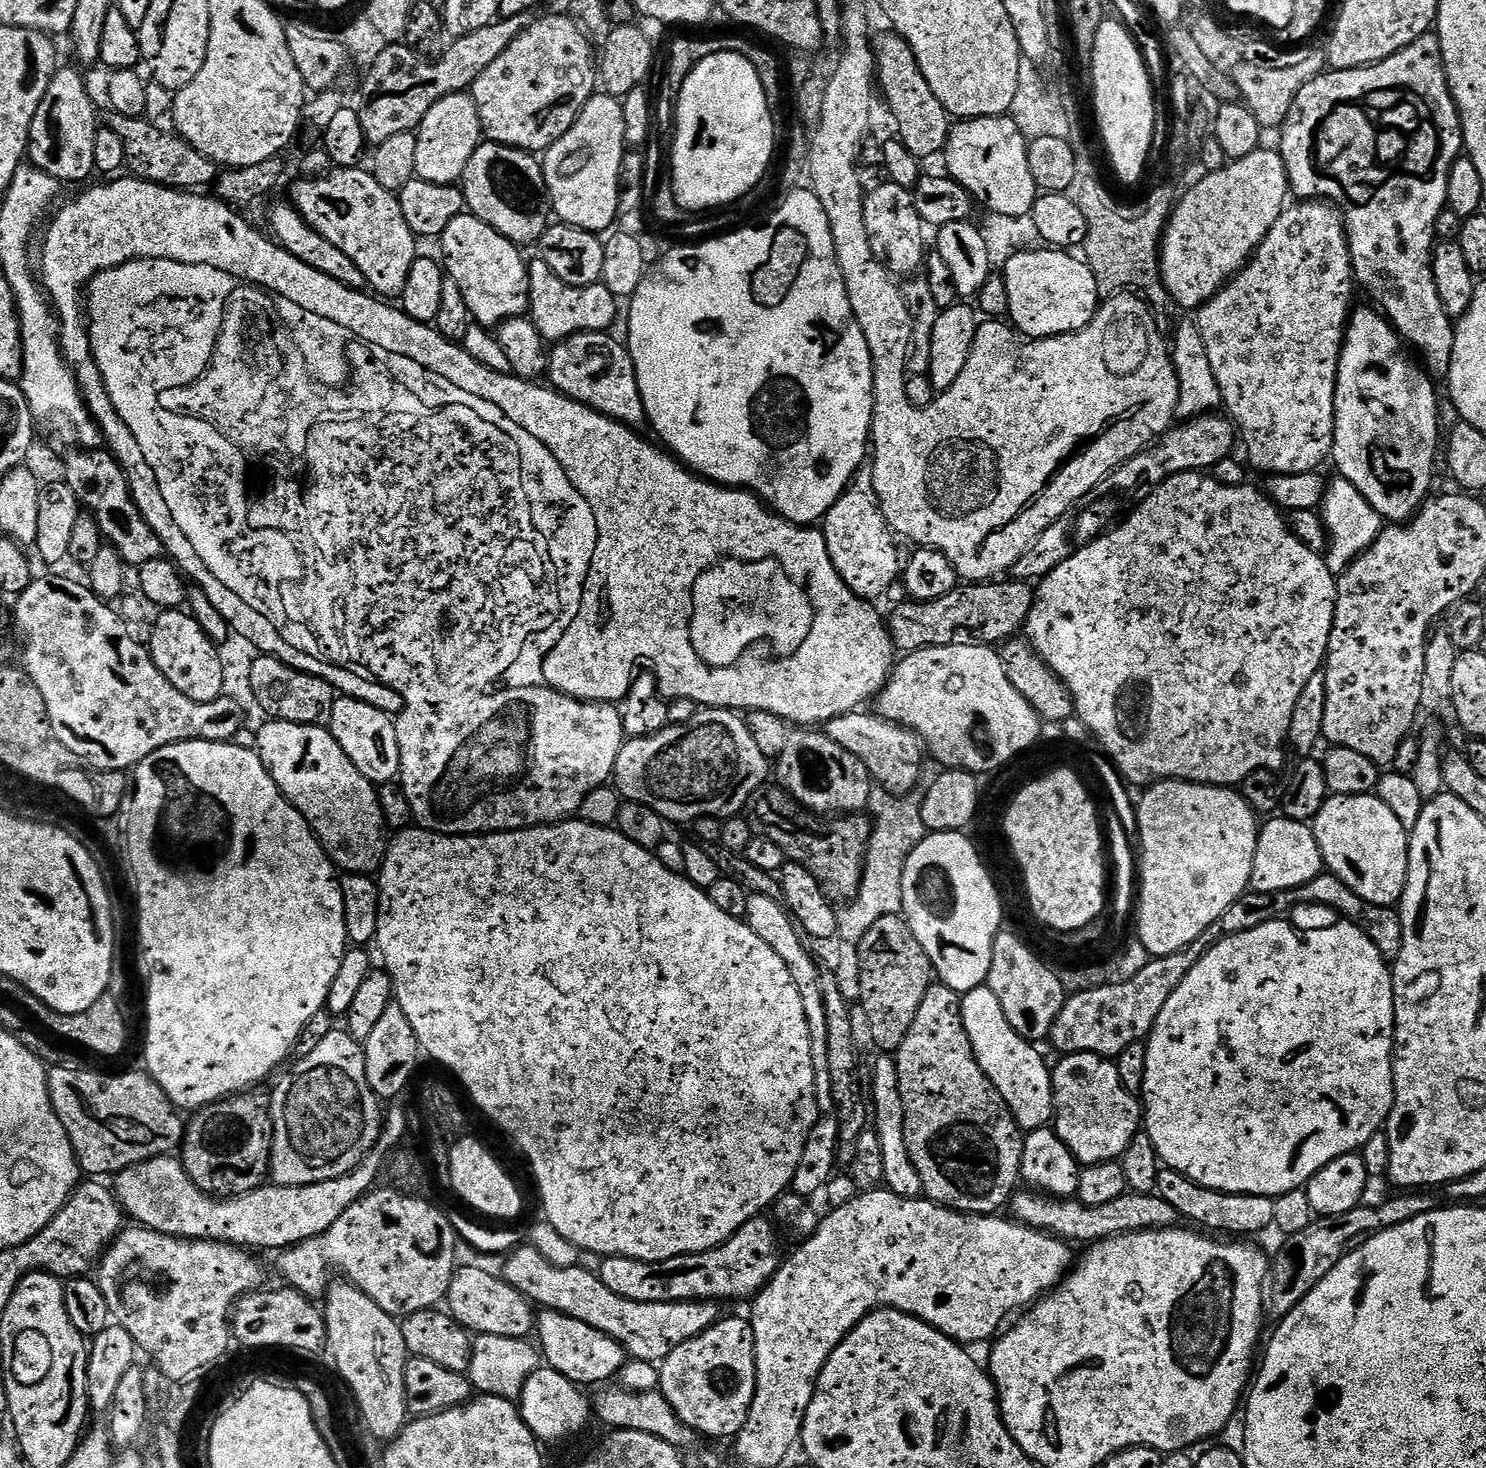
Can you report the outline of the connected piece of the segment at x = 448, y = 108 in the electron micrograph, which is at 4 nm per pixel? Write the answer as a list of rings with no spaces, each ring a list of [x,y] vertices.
[[[456,92],[453,96],[443,96],[430,114],[422,118],[418,129],[418,162],[416,175],[426,182],[455,185],[463,177],[470,154],[482,143],[482,129],[476,104],[471,95]]]

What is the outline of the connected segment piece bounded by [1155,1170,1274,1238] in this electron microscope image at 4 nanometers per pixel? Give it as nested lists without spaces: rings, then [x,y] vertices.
[[[1171,1170],[1162,1172],[1155,1177],[1157,1178],[1155,1191],[1162,1198],[1166,1198],[1166,1202],[1170,1202],[1170,1206],[1174,1206],[1174,1210],[1178,1210],[1178,1214],[1185,1221],[1193,1220],[1193,1222],[1188,1222],[1209,1233],[1233,1232],[1236,1235],[1233,1237],[1236,1238],[1252,1238],[1255,1232],[1264,1232],[1274,1225],[1274,1199],[1271,1196],[1216,1192],[1212,1188],[1204,1188],[1201,1184],[1195,1184],[1191,1178],[1180,1172]]]

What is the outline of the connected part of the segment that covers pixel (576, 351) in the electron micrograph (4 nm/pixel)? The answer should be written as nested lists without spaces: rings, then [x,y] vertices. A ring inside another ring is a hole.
[[[579,332],[559,341],[549,353],[547,377],[555,390],[591,406],[620,424],[644,424],[644,403],[638,390],[637,372],[627,347],[615,343],[608,333]]]

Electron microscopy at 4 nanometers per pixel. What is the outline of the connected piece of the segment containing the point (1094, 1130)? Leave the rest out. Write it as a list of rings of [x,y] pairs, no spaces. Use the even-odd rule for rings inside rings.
[[[1074,1052],[1051,1069],[1054,1127],[1081,1165],[1119,1161],[1142,1128],[1142,1104],[1122,1086],[1115,1063],[1109,1057]]]

